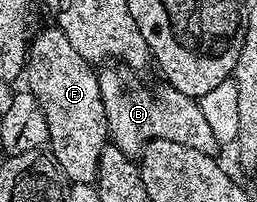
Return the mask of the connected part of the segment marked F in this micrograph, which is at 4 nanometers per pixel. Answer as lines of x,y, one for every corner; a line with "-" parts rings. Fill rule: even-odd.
56,28
32,35
27,46
27,90
33,94
46,117
48,149
70,183
96,183
99,156
107,145
109,125
101,103
98,71
75,52
71,40

